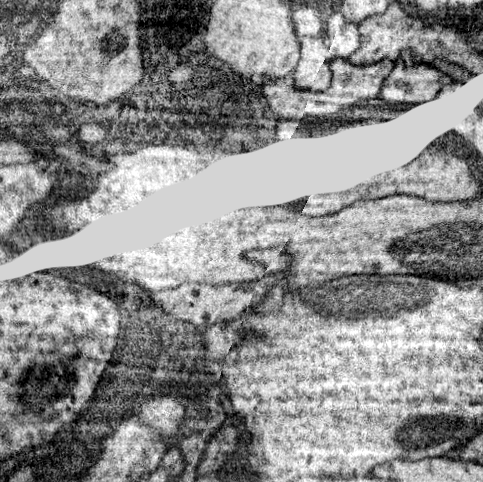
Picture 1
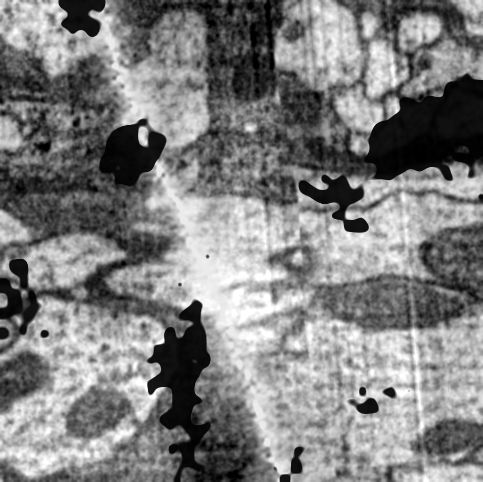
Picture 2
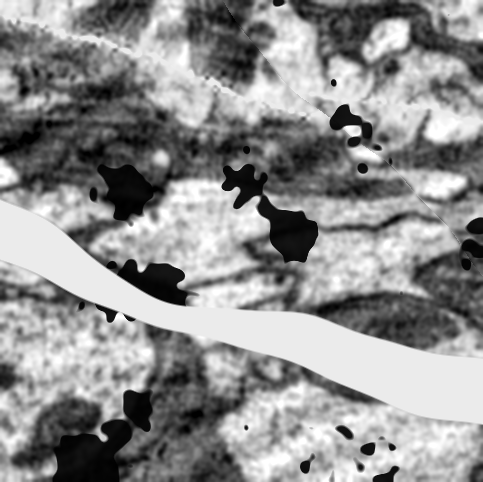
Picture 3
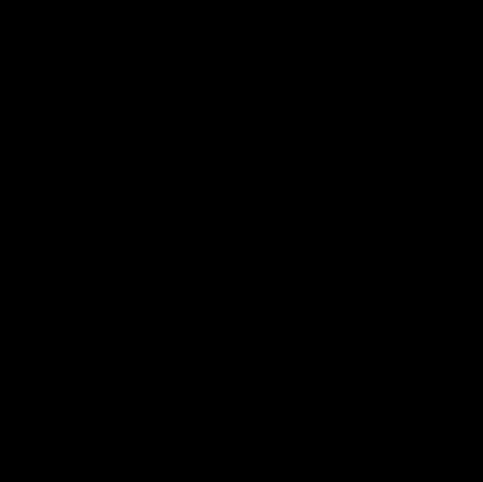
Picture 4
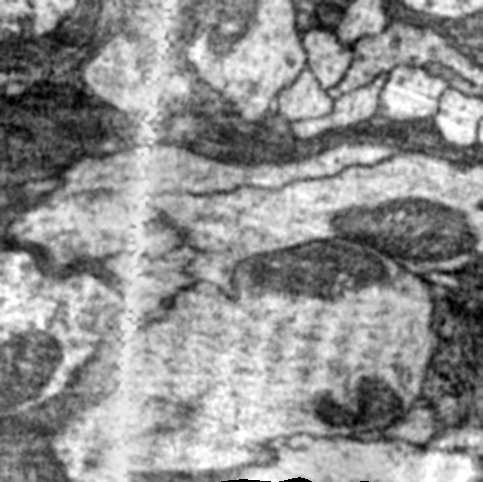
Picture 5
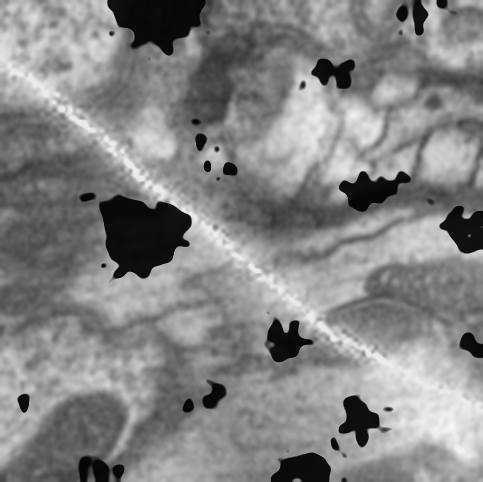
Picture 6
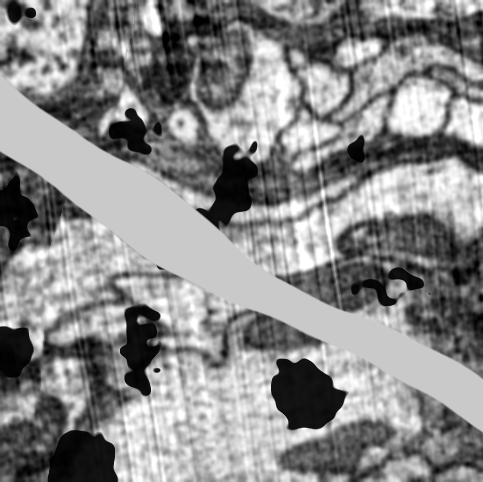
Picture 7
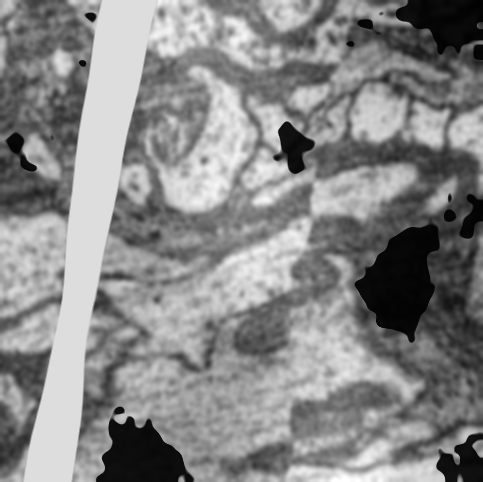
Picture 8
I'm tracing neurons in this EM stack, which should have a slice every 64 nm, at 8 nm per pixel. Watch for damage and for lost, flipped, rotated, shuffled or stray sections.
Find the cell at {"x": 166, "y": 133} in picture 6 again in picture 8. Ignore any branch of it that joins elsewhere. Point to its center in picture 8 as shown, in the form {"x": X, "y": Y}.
{"x": 36, "y": 153}

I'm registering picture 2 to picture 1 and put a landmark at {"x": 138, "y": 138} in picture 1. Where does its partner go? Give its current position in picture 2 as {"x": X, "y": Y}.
{"x": 213, "y": 181}

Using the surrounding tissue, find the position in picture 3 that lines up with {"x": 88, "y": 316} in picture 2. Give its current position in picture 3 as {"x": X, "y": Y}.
{"x": 70, "y": 313}

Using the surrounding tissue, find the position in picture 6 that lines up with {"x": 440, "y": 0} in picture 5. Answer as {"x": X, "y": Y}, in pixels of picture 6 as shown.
{"x": 476, "y": 55}

